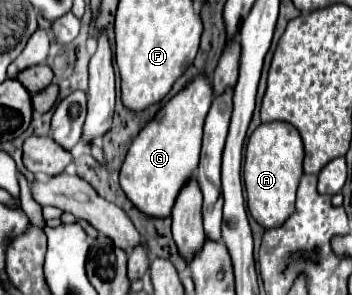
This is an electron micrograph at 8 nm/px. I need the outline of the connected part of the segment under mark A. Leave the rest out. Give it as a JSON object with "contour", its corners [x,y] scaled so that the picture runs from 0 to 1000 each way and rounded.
{"contour":[[[761,414],[739,420],[699,488],[693,536],[693,631],[699,631],[699,698],[716,739],[750,773],[801,766],[835,719],[841,637],[858,597],[864,495],[847,441],[818,414]]]}

